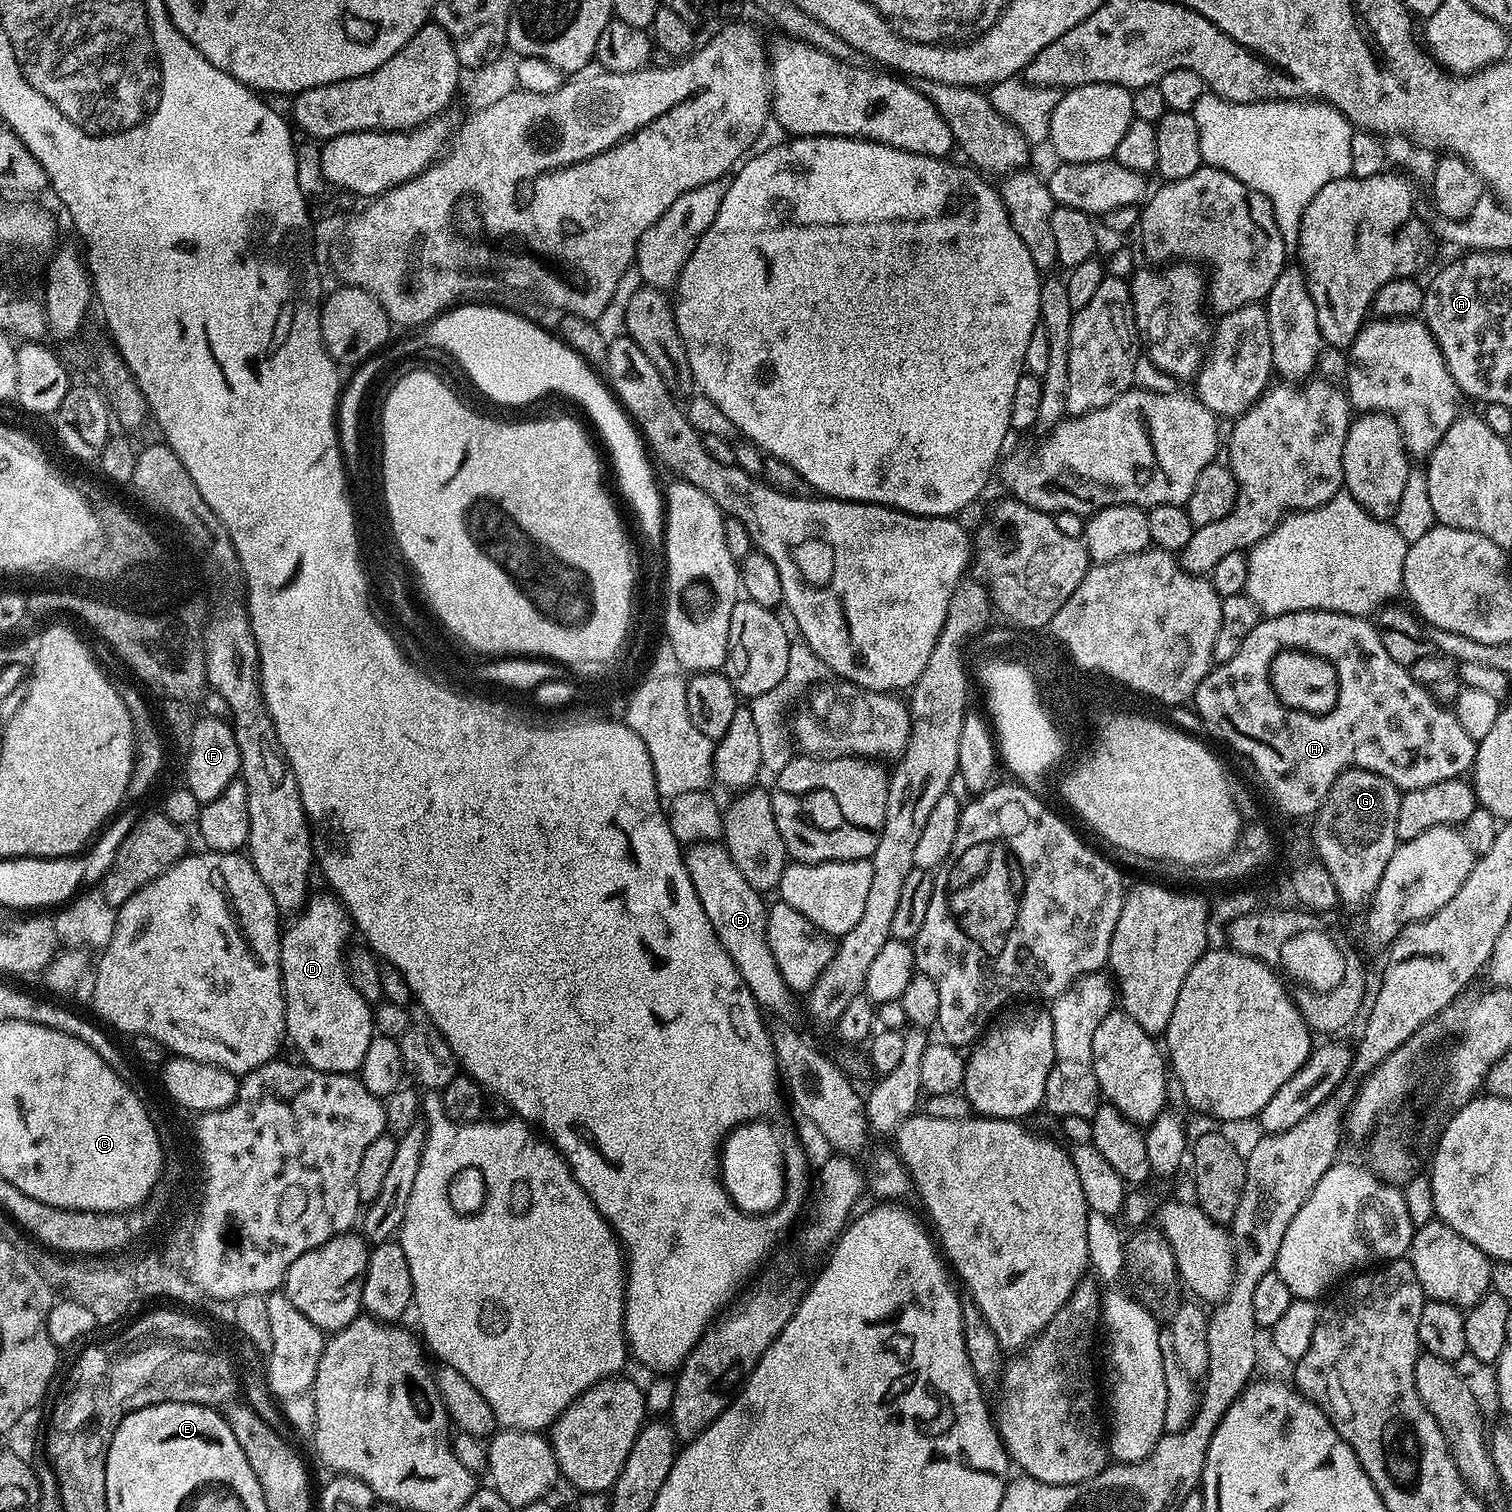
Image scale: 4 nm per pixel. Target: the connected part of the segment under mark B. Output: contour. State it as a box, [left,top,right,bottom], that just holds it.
[685,841,794,1013]

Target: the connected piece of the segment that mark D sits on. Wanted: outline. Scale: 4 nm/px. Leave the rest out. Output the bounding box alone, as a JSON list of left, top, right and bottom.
[280,895,374,1073]

